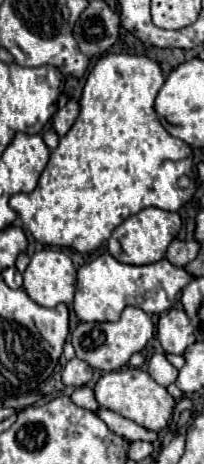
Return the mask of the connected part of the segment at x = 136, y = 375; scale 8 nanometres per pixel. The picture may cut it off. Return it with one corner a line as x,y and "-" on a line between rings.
131,366
103,374
95,386
95,398
101,408
113,410
113,412
121,414
123,418
129,418
155,432
161,432
167,428
173,408
175,408
175,400
167,392
167,388
159,386
145,370
131,368

